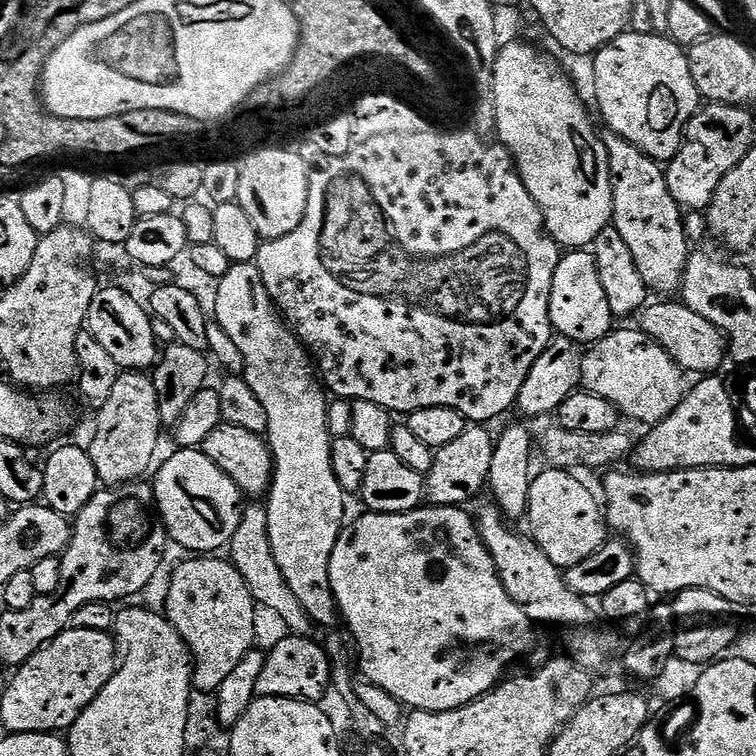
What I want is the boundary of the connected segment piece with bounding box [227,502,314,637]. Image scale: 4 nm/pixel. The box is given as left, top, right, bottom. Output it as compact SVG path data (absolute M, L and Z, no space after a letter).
M260 502L249 504L252 505L249 508L247 505L241 511L238 530L234 530L234 538L227 546L232 565L238 570L238 574L242 574L257 605L268 606L277 611L289 626L292 634L311 637L314 630L313 620L306 614L306 610L302 610L302 602L298 602L294 590L290 590L286 578L282 578L282 570L278 566L278 561L274 559L274 550L270 546L267 507Z

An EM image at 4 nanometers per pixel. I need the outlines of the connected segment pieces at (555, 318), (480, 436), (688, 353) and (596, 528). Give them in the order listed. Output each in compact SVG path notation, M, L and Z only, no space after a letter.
M568 250L561 255L554 270L548 317L559 335L581 346L591 346L613 331L614 317L610 302L606 302L606 290L602 290L602 278L598 278L596 258L591 251Z
M468 426L454 442L435 449L432 464L427 470L424 490L429 501L433 500L436 506L464 506L467 500L472 500L481 491L485 491L490 474L490 458L494 458L494 436L488 433L484 426Z
M664 298L661 304L649 302L640 309L638 313L638 327L650 338L654 338L654 342L658 342L658 346L662 346L662 350L666 350L666 354L670 354L670 358L685 373L700 372L696 374L712 374L717 371L716 368L728 356L728 341L724 333L720 332L714 322L706 322L706 318L702 318L702 314L694 314L694 310L690 310L682 302L671 304L671 299Z
M555 466L545 469L545 472L537 471L532 478L526 517L527 531L536 545L546 550L546 558L550 558L554 566L563 570L578 566L582 558L590 558L594 550L602 547L606 539L606 516L597 493L595 496L580 481L579 475Z

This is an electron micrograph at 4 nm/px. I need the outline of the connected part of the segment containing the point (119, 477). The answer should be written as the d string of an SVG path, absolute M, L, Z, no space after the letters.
M144 370L121 371L118 382L114 382L114 394L95 413L96 433L92 444L87 445L94 470L98 470L101 485L130 484L141 479L148 467L151 469L152 455L160 444L162 425L158 414L158 394L154 390L151 375Z

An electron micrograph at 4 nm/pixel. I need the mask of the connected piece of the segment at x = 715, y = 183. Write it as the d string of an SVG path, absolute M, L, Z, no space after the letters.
M705 103L695 112L684 129L680 149L664 168L666 186L681 209L707 209L712 202L722 178L742 162L742 158L754 143L752 116L747 107L738 104Z

